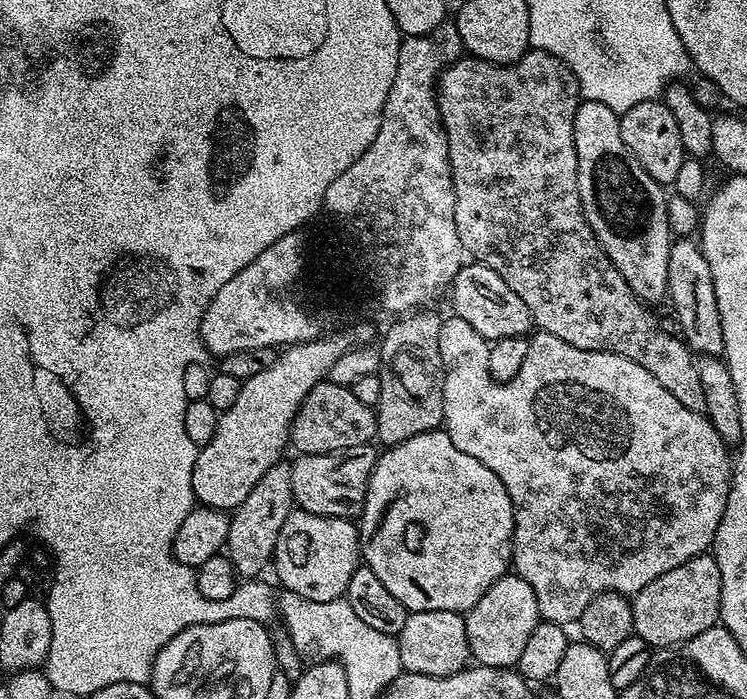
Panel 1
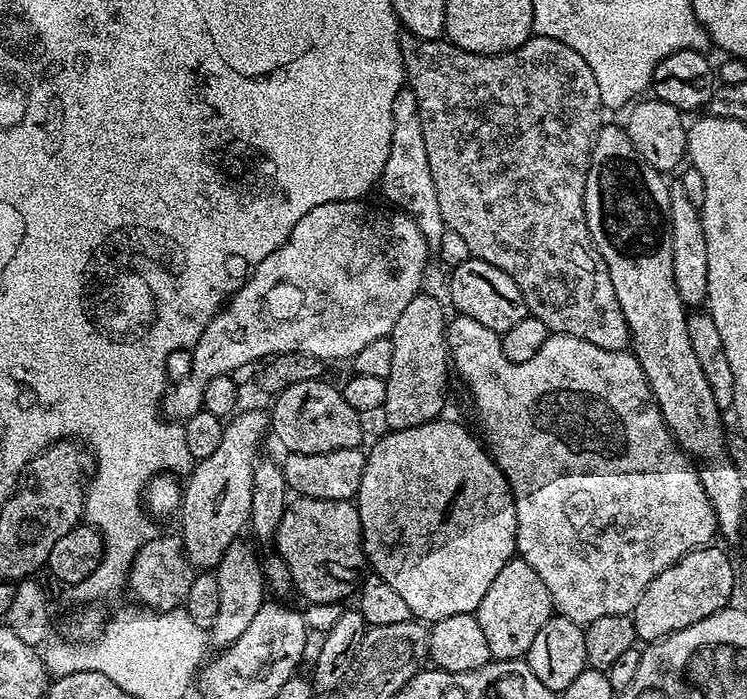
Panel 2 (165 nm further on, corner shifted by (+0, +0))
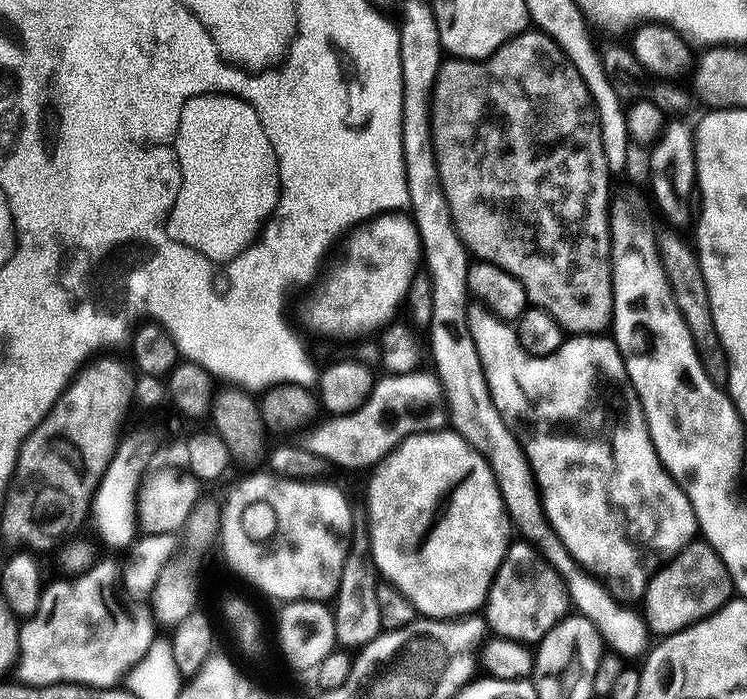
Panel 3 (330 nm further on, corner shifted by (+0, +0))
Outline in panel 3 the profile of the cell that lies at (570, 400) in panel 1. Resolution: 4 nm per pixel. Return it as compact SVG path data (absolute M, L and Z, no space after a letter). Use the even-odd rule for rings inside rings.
M483 306L469 307L468 325L470 326L470 338L474 338L474 347L477 348L478 358L484 367L490 398L494 402L494 406L498 406L498 414L502 414L506 426L518 438L518 442L530 462L530 470L534 474L536 484L540 487L544 513L550 522L550 526L554 526L558 538L562 538L566 550L570 550L572 557L588 572L592 573L597 580L601 581L617 600L621 602L643 601L644 591L648 588L649 576L652 576L661 566L668 563L687 544L691 544L698 529L696 527L696 515L690 506L690 498L686 498L686 494L680 489L676 479L668 473L666 466L654 450L654 442L650 438L650 430L640 405L640 399L626 374L624 359L621 358L620 351L616 349L615 340L604 334L598 336L572 334L565 339L562 346L558 346L558 350L554 350L554 354L531 356L526 354L526 350L522 350L522 346L516 337L515 327L509 321L501 320L500 317L495 316L489 308Z

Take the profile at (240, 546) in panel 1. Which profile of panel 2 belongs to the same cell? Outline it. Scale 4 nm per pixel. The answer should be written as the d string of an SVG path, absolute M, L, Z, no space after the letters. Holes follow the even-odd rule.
M235 542L222 554L220 564L214 571L222 599L218 601L218 614L210 621L210 644L213 649L223 650L242 636L246 626L254 622L254 614L258 614L258 610L266 602L264 570L250 545Z

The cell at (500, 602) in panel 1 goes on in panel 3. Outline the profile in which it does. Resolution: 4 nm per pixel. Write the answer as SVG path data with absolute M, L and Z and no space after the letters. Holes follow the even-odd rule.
M523 542L509 543L508 552L498 566L488 591L486 624L495 635L519 640L525 646L535 645L558 621L570 612L570 601L562 578L534 550Z

